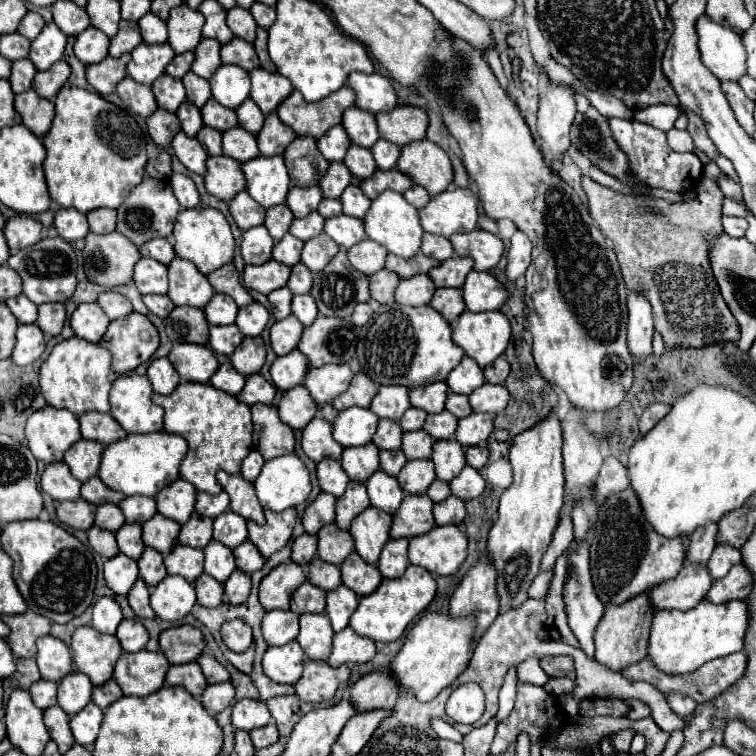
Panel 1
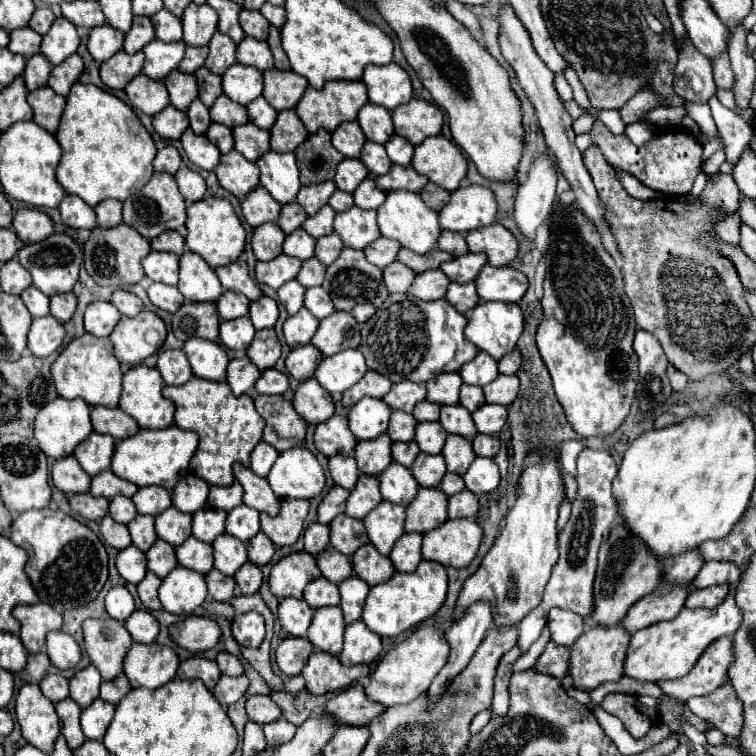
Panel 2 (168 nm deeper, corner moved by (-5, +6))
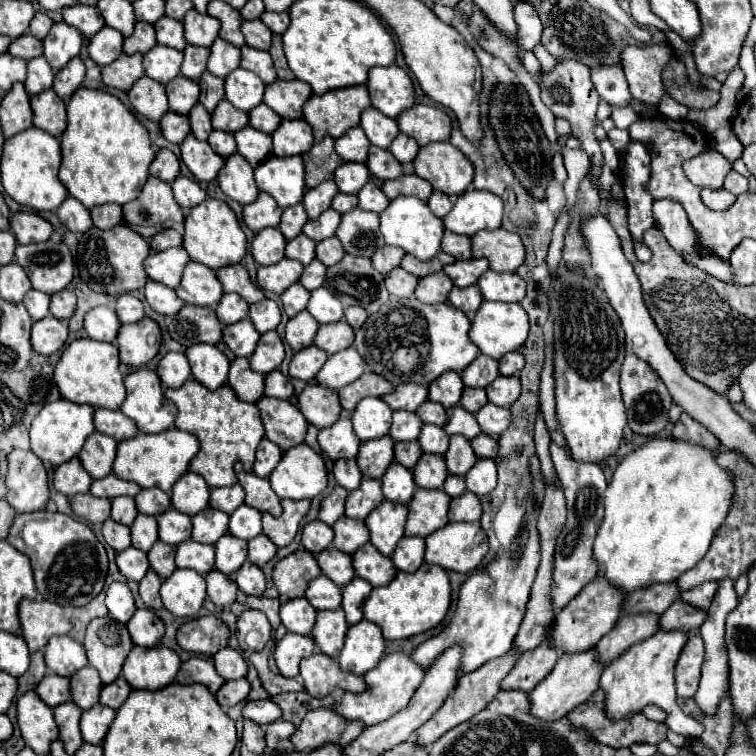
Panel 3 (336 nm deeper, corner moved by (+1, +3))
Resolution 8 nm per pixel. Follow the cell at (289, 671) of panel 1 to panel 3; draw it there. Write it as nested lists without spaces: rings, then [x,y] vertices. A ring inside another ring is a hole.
[[[287,633],[275,649],[275,661],[283,677],[299,675],[299,661],[315,653],[315,641],[311,635]]]

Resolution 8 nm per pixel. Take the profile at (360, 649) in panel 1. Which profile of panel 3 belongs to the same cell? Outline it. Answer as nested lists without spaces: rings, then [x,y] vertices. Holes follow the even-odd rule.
[[[361,621],[351,625],[345,637],[345,645],[339,657],[339,665],[343,671],[363,675],[369,669],[377,667],[385,653],[385,639],[379,625],[371,621]]]

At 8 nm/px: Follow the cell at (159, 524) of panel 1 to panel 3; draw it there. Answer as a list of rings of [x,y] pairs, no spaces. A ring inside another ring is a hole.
[[[171,507],[165,513],[161,513],[157,517],[157,521],[159,521],[159,539],[163,543],[177,547],[179,543],[191,539],[193,525],[191,525],[191,517],[189,515],[185,515],[185,513],[181,513],[181,511]],[[169,541],[179,541],[179,543],[169,543]]]

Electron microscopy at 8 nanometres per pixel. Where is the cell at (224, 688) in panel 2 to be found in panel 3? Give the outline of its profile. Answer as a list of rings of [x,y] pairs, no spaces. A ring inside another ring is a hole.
[[[247,679],[225,681],[225,685],[217,691],[215,697],[217,697],[217,701],[219,701],[219,705],[221,705],[223,709],[229,709],[229,707],[245,701],[247,695],[249,695],[249,689],[251,689],[251,685],[249,685]]]

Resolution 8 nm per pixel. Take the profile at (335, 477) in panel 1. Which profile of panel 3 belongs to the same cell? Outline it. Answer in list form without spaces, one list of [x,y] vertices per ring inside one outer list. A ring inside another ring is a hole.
[[[339,459],[335,461],[335,479],[341,487],[345,487],[347,491],[353,491],[361,485],[361,471],[357,467],[355,459]]]

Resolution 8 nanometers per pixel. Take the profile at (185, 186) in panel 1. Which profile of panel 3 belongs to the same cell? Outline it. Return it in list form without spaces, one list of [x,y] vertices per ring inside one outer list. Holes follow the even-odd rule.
[[[177,177],[171,187],[173,187],[173,193],[175,193],[175,201],[185,211],[195,207],[195,205],[199,205],[207,197],[207,193],[199,187],[199,183],[189,179],[189,177]]]

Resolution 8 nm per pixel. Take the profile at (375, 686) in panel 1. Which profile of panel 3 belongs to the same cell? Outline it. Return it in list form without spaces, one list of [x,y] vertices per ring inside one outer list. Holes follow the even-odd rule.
[[[315,709],[305,715],[305,719],[289,737],[289,741],[299,753],[313,751],[329,743],[345,747],[349,745],[349,741],[357,739],[363,733],[361,725],[361,721],[349,723],[341,719],[341,715],[337,715],[333,709]]]

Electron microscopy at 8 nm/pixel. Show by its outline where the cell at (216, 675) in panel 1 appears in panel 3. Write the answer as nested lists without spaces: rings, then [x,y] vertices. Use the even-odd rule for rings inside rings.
[[[231,647],[219,649],[213,655],[213,663],[217,673],[223,679],[241,679],[247,675],[247,661],[243,659],[243,655]]]

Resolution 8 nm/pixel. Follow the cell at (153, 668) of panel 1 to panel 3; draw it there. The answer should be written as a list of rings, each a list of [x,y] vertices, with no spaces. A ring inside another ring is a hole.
[[[163,645],[133,647],[123,665],[123,677],[133,689],[163,689],[175,681],[179,671],[179,655]]]

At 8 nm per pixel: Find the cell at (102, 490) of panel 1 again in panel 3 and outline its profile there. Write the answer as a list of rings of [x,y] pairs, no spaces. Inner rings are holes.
[[[113,473],[91,483],[91,493],[97,495],[97,497],[107,497],[107,499],[115,499],[115,497],[121,497],[121,495],[135,497],[139,491],[141,491],[141,487],[137,483],[119,479]]]

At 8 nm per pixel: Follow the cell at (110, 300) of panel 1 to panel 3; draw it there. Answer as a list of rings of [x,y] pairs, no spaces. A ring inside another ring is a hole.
[[[129,293],[117,297],[117,301],[115,301],[115,311],[117,311],[121,323],[137,323],[139,319],[145,317],[145,313],[143,313],[143,303],[141,303],[137,297],[129,295]]]

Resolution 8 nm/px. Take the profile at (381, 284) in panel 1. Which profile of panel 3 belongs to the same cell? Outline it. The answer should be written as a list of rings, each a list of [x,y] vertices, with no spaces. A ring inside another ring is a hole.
[[[397,267],[393,269],[387,277],[385,277],[385,285],[387,285],[387,291],[395,297],[411,297],[415,293],[415,287],[417,287],[417,281],[419,277],[407,273],[405,269]]]

